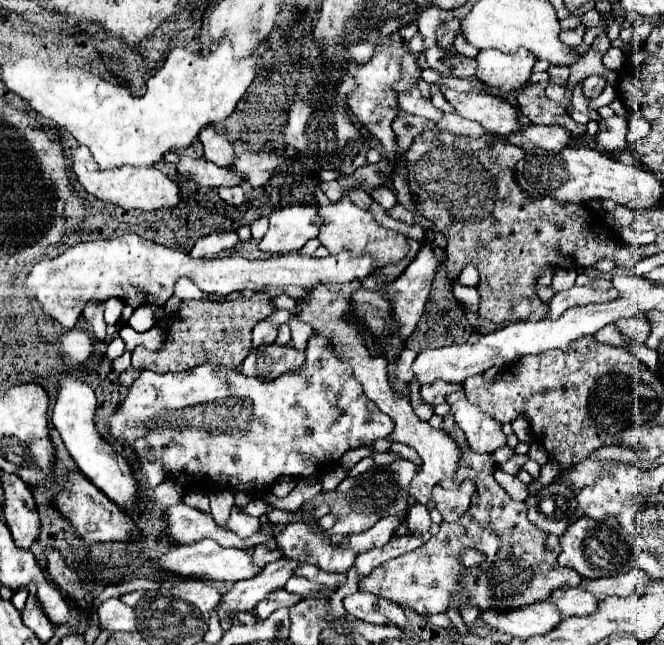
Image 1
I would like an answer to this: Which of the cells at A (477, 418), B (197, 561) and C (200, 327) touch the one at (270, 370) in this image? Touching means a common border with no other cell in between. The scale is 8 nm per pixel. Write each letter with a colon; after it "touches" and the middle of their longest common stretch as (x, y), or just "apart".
A: apart
B: apart
C: touches (245, 357)

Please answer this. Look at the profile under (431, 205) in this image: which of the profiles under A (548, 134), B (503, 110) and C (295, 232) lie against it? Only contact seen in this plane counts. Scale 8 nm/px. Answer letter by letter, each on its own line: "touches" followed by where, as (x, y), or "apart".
A: touches (515, 145)
B: touches (497, 135)
C: apart

